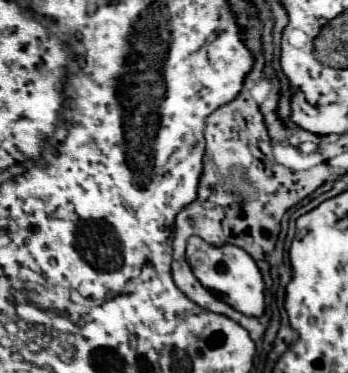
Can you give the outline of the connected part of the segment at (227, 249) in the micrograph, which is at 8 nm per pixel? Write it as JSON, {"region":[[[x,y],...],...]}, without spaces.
{"region":[[[189,237],[187,241],[187,263],[193,267],[195,261],[195,277],[201,285],[213,291],[219,299],[231,305],[235,311],[247,317],[261,317],[265,313],[265,283],[257,263],[243,251],[241,247],[225,243],[223,247],[211,247],[211,243],[201,237]]]}

